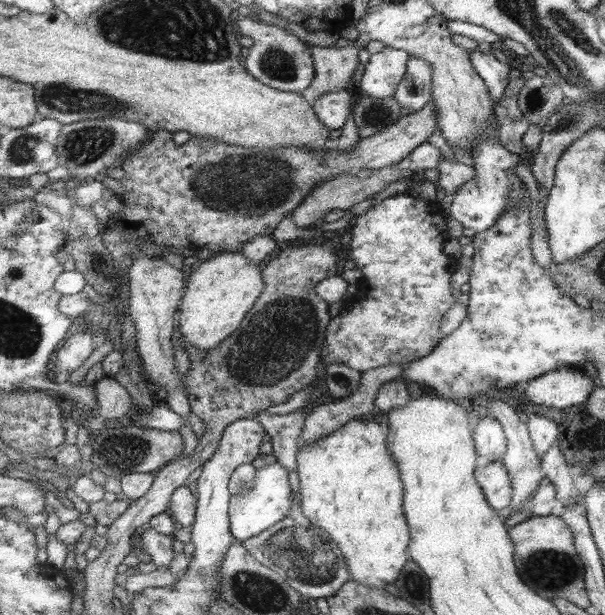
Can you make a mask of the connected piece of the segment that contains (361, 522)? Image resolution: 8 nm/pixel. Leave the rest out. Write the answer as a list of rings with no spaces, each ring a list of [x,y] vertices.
[[[361,416],[347,421],[329,436],[303,445],[297,452],[299,493],[304,513],[314,525],[324,528],[342,548],[352,578],[371,588],[395,584],[408,563],[412,539],[411,527],[404,511],[404,480],[394,456],[389,452],[389,433],[389,424],[385,426],[371,417]]]

